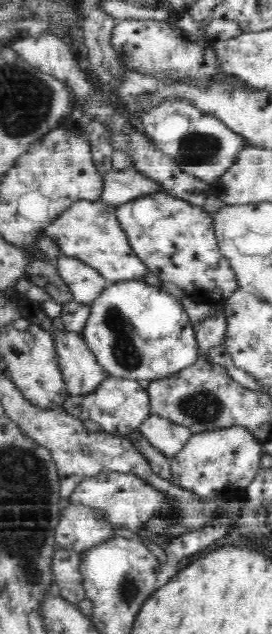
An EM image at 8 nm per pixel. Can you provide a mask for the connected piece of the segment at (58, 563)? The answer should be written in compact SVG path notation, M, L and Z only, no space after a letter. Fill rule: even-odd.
M57 550L52 557L51 572L60 594L69 603L77 604L86 598L86 589L80 572L81 556L67 550Z

